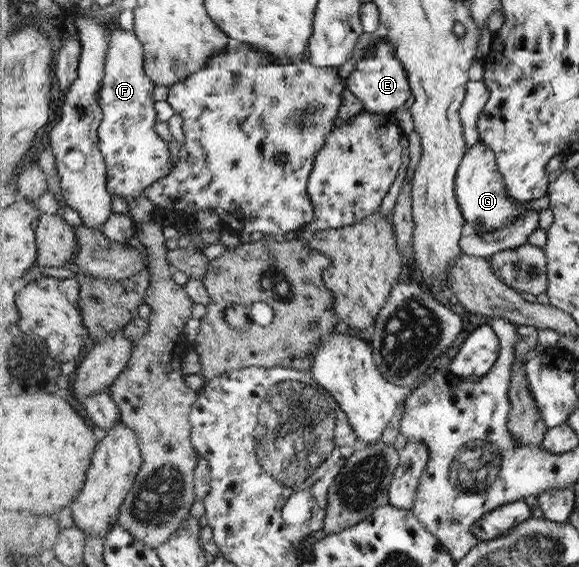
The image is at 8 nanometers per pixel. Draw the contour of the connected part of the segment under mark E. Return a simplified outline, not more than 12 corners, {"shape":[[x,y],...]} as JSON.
{"shape":[[388,41],[368,48],[347,79],[369,113],[411,98],[402,61]]}

